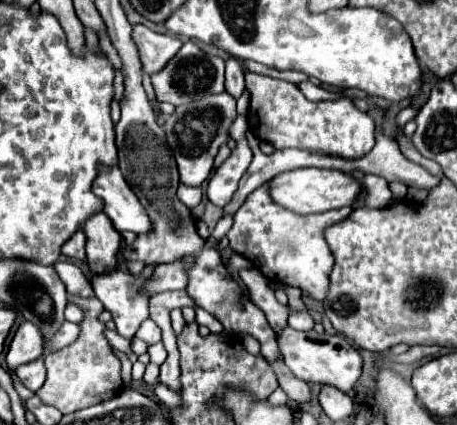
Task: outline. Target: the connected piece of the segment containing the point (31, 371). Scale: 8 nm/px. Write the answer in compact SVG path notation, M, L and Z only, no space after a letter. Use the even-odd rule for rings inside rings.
M36 359L36 361L28 363L28 365L22 365L20 369L16 369L16 375L18 375L18 379L20 379L20 383L24 387L28 387L30 391L38 391L46 381L44 361Z

